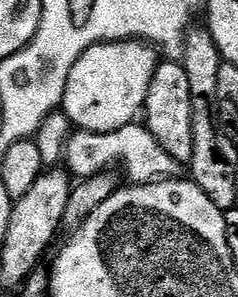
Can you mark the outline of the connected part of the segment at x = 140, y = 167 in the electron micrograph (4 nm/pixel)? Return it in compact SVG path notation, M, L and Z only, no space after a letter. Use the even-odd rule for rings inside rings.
M141 123L126 124L120 130L111 132L71 131L64 149L64 168L71 177L87 180L102 172L118 170L122 167L121 175L127 176L131 185L155 184L157 180L168 180L179 175L180 165L162 146L149 128Z

